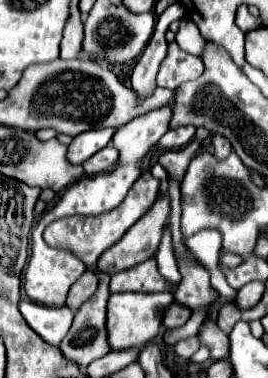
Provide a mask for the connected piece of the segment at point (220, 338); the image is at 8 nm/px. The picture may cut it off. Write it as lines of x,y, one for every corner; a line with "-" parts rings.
207,317
203,321
201,345
207,345
211,349
211,361
229,357
229,337
217,327
215,321
211,321
211,317

